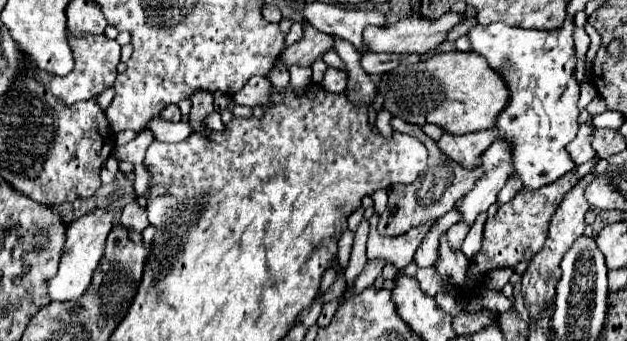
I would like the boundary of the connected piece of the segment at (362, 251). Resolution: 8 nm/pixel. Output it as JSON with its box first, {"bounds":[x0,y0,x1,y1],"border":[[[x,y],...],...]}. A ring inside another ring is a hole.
{"bounds":[344,219,370,285],"border":[[[366,219],[360,221],[356,233],[354,233],[354,245],[352,245],[352,255],[350,255],[350,263],[348,269],[344,271],[344,277],[348,285],[352,285],[352,279],[358,275],[358,271],[364,269],[366,265],[366,237],[368,237],[368,229],[370,223]]]}

